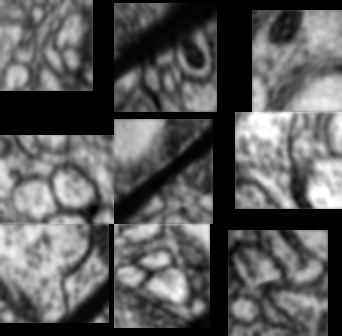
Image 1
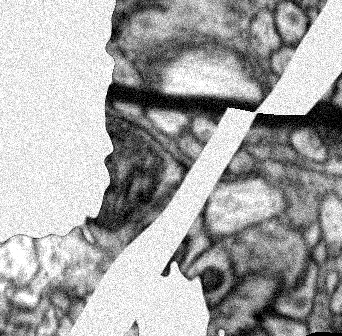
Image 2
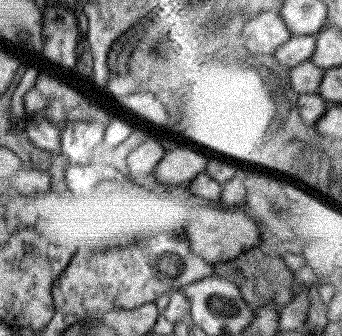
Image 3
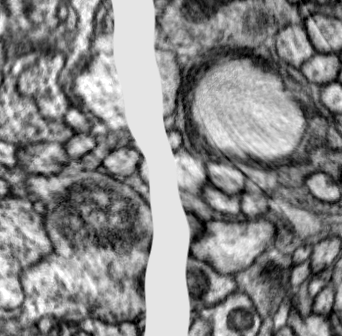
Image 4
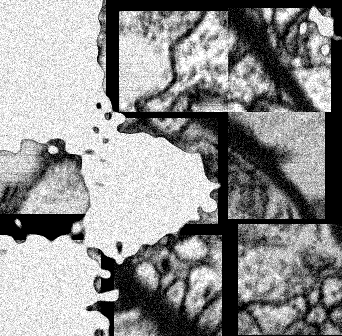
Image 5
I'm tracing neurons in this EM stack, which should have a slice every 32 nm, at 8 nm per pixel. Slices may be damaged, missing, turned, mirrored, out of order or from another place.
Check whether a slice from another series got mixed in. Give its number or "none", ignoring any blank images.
none

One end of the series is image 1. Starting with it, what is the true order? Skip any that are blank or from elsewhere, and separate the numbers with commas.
1, 5, 2, 3, 4

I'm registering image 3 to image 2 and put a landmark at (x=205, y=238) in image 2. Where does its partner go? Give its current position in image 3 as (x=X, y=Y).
(x=202, y=263)

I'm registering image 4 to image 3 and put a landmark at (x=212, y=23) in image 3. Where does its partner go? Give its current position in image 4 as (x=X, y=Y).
(x=252, y=16)

